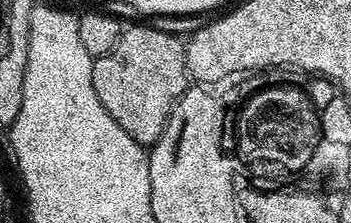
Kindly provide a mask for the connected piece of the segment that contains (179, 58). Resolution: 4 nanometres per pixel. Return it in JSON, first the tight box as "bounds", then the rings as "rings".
{"bounds":[93,23,191,147],"rings":[[[149,23],[122,28],[119,43],[107,55],[93,62],[93,82],[99,103],[107,107],[111,119],[135,139],[152,147],[160,139],[169,112],[191,84],[185,62],[185,41],[167,31],[155,30]]]}

